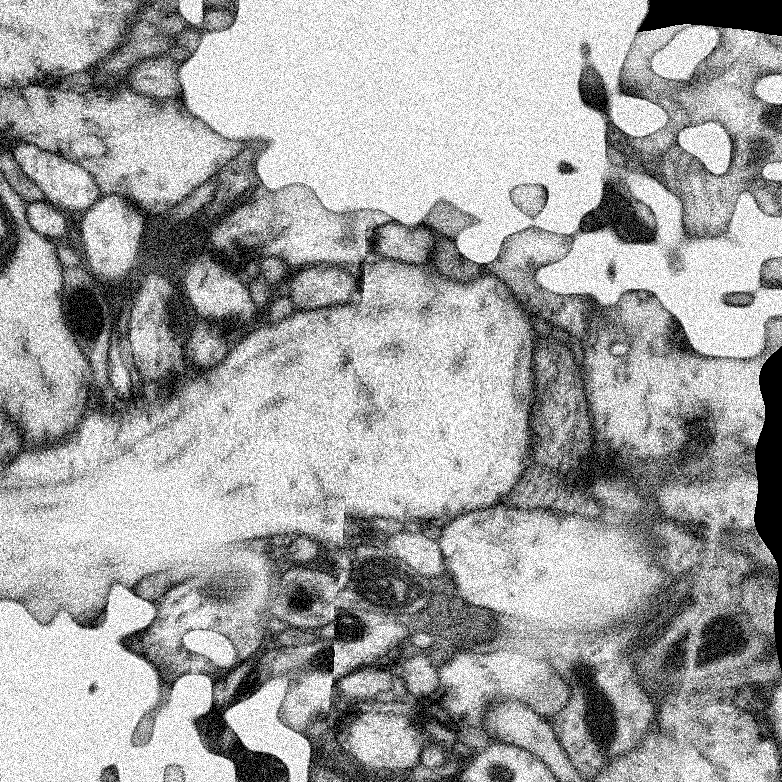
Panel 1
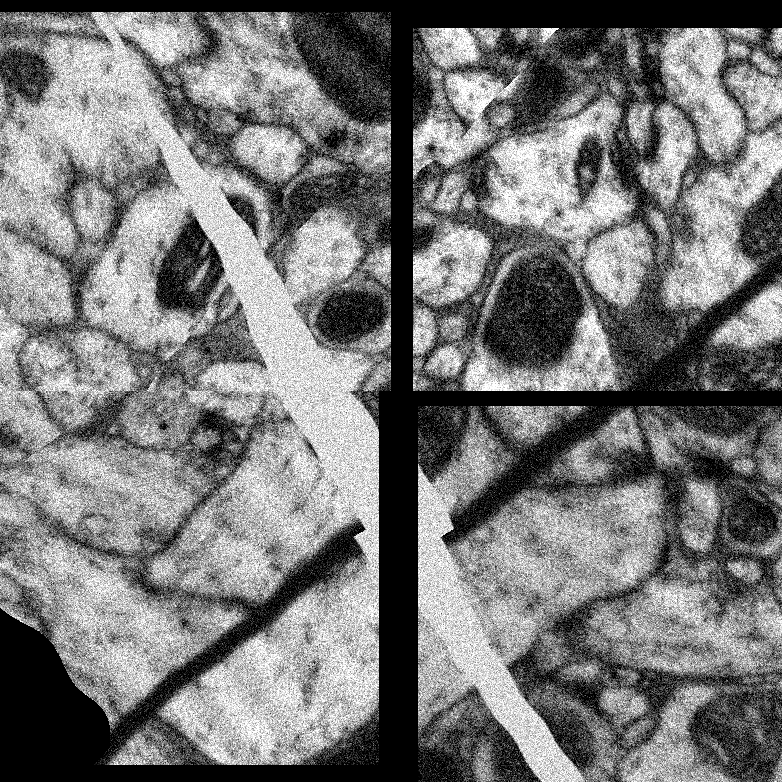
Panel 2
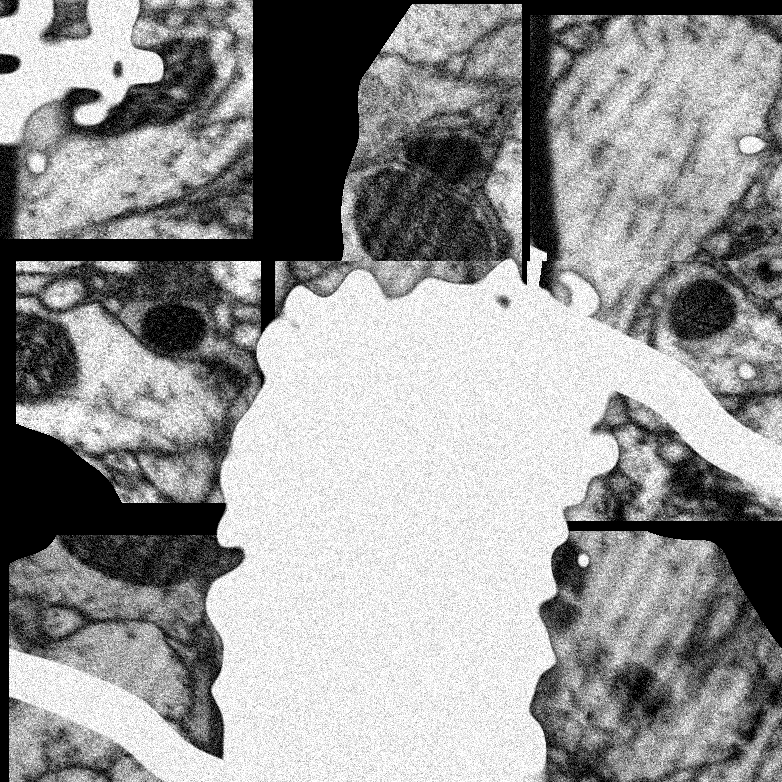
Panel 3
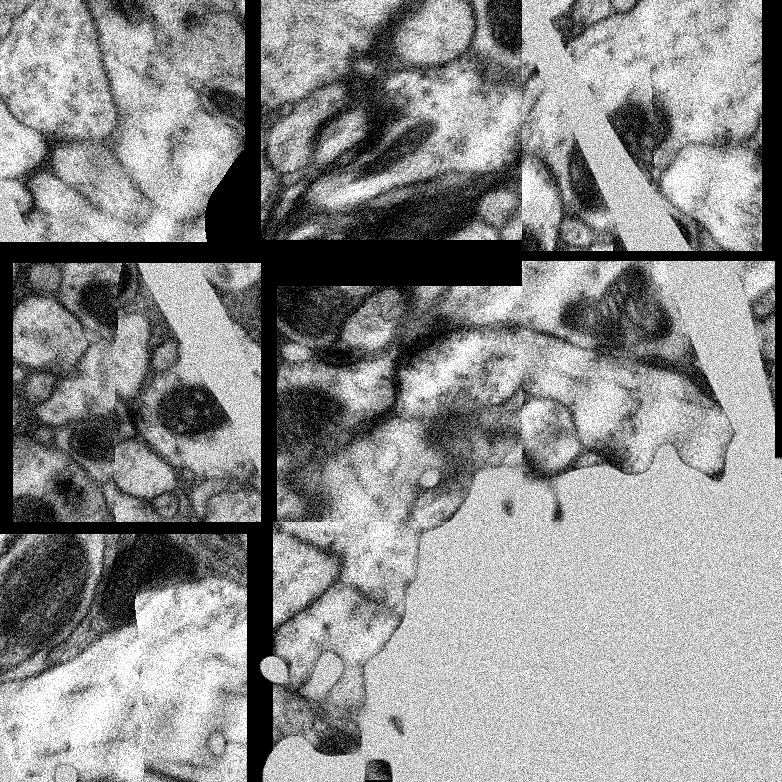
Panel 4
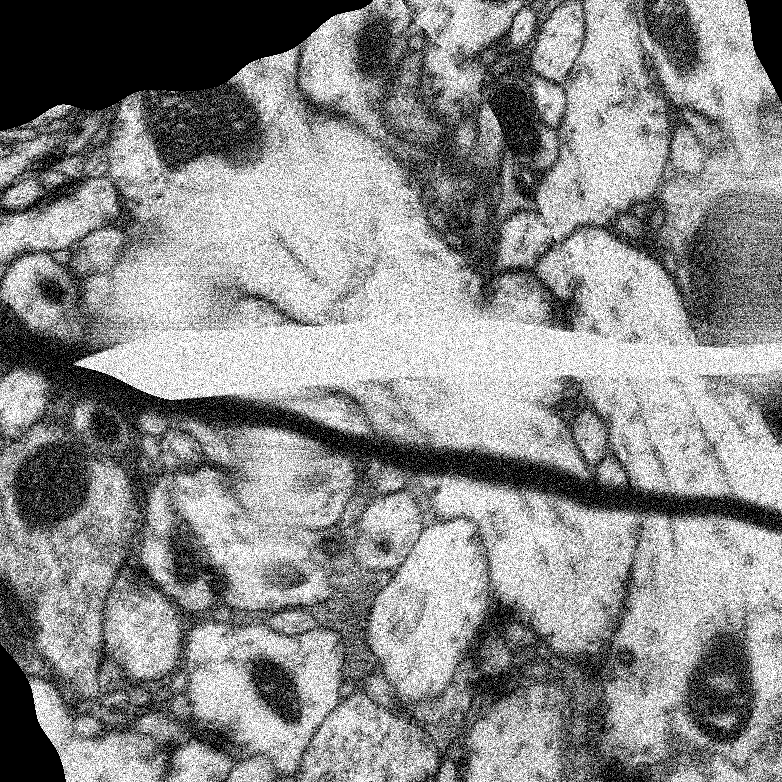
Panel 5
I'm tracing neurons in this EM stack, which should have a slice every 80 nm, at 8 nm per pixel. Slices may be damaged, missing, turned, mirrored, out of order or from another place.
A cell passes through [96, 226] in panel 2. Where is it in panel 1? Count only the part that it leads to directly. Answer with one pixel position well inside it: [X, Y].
[507, 774]

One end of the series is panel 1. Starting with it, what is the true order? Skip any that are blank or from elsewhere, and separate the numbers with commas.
1, 3, 5, 4, 2

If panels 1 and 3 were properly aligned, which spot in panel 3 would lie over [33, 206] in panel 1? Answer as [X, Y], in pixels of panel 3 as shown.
[46, 293]

